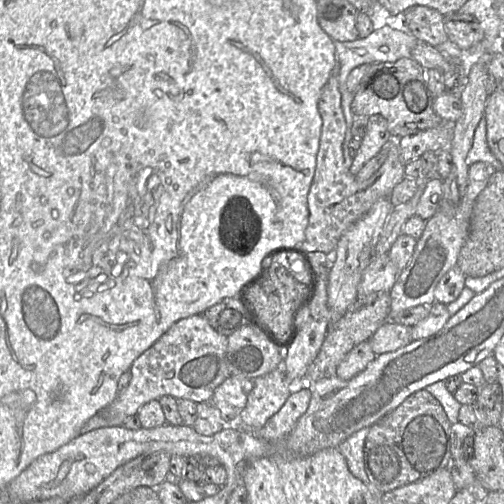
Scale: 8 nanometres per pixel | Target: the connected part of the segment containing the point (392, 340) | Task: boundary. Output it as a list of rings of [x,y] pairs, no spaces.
[[[392,320],[384,322],[369,339],[371,348],[376,356],[393,352],[410,344],[412,326],[401,325]]]

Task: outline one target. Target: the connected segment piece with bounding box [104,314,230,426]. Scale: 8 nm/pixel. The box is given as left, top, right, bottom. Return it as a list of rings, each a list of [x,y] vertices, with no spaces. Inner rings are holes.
[[[203,314],[174,323],[131,365],[131,380],[127,389],[117,394],[114,402],[104,409],[110,426],[121,426],[127,417],[136,415],[144,404],[162,396],[195,403],[209,402],[214,390],[230,376],[226,362],[227,338],[215,331]]]

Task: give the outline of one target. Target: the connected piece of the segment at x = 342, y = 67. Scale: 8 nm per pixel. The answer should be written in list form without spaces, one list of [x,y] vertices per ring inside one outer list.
[[[387,21],[381,28],[375,29],[372,34],[366,38],[358,38],[354,41],[334,41],[336,57],[339,64],[339,88],[341,92],[341,106],[346,122],[346,133],[343,141],[343,156],[346,168],[350,168],[353,163],[353,158],[350,154],[349,144],[352,140],[351,127],[354,121],[354,115],[351,112],[351,103],[355,93],[352,93],[346,88],[346,80],[350,72],[362,64],[373,64],[383,62],[395,62],[400,58],[411,58],[411,51],[419,40],[401,27],[399,21]]]

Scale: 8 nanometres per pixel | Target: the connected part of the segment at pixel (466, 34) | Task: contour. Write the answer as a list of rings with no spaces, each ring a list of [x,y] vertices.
[[[460,12],[444,16],[448,40],[461,50],[468,50],[483,40],[484,30],[474,16]]]

